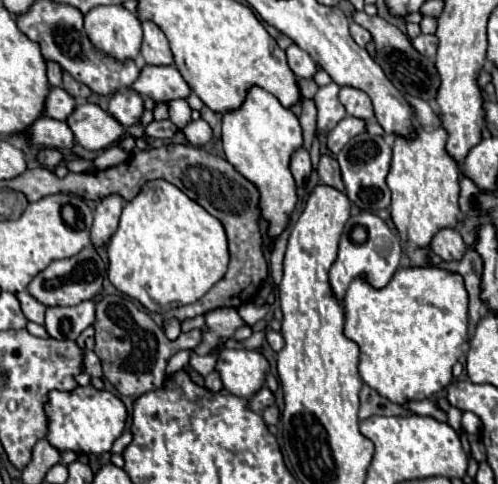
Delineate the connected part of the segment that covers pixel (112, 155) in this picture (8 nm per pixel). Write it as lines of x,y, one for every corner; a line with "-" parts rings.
111,146
111,148
107,148
99,158
95,158
93,164
95,164
97,170
99,170
99,168
105,170
105,168
111,168
111,166
117,166
117,164
125,162
127,158
129,158
127,152
123,152
119,146

